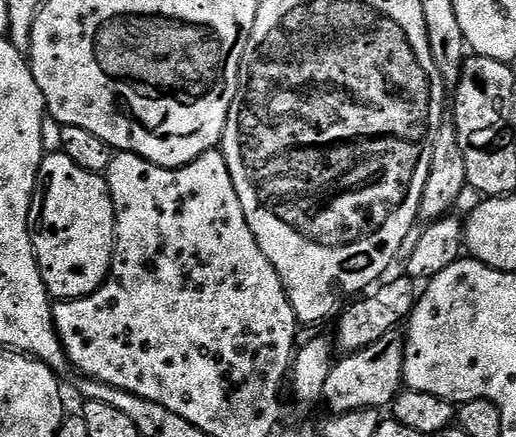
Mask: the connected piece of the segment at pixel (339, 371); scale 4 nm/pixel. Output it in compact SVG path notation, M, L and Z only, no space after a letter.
M396 331L387 333L373 345L342 355L332 365L323 395L324 403L329 403L329 412L340 414L364 408L385 410L396 400L403 388L401 357L405 351L405 341Z

